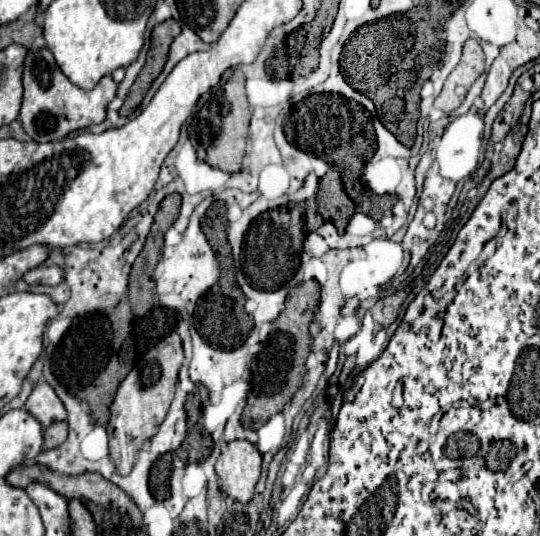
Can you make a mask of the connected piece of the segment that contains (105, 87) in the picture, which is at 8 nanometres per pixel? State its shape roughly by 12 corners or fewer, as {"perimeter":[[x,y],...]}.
{"perimeter":[[50,49],[24,59],[20,119],[34,141],[102,123],[116,83],[76,87]]}

